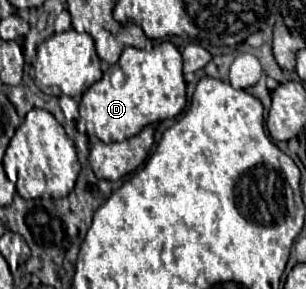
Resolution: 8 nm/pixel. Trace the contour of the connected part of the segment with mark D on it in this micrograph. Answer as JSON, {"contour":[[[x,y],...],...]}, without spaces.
{"contour":[[[162,42],[152,50],[126,48],[113,65],[113,86],[110,72],[100,82],[90,86],[80,100],[78,132],[102,142],[126,140],[144,126],[166,118],[176,118],[186,106],[186,84],[182,78],[182,56],[170,42]]]}

